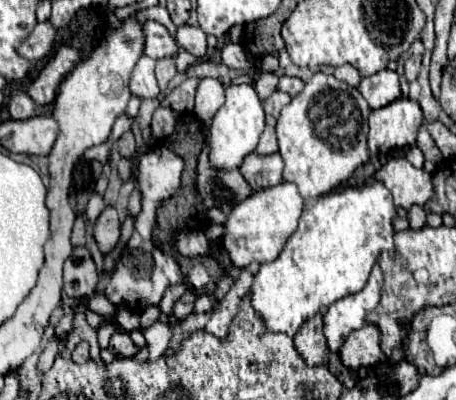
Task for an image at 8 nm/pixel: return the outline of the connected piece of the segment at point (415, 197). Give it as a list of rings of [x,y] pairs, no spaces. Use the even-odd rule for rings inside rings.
[[[391,159],[385,163],[375,177],[383,177],[393,193],[397,207],[411,209],[413,205],[425,205],[433,197],[431,175],[423,169],[415,169],[407,159]]]

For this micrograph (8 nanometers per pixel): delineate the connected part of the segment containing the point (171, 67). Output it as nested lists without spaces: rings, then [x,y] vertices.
[[[171,57],[159,59],[159,61],[157,61],[157,67],[155,67],[155,75],[157,75],[157,81],[159,81],[159,89],[165,91],[165,89],[167,89],[167,83],[177,75],[175,61],[173,61]]]

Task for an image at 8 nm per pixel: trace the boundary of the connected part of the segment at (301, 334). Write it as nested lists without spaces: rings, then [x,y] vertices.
[[[317,313],[313,319],[305,321],[295,335],[295,349],[305,359],[309,367],[317,367],[327,355],[327,343],[323,335],[323,317]]]

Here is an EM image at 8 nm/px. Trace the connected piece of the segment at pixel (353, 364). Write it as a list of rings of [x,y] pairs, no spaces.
[[[363,325],[347,335],[341,347],[341,361],[347,369],[359,369],[383,363],[387,357],[379,349],[379,327],[377,325]]]

